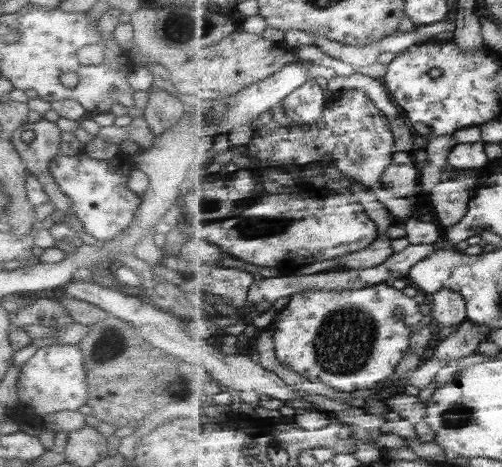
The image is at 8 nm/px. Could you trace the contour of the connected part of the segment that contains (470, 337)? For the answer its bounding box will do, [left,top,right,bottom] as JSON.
[432,320,485,361]

